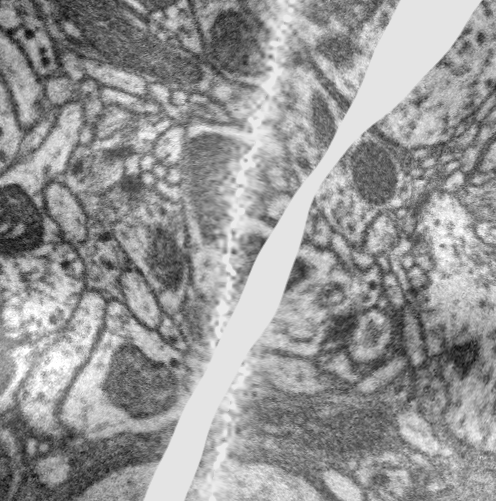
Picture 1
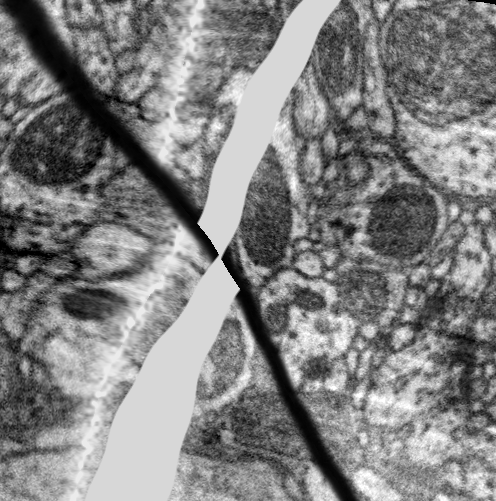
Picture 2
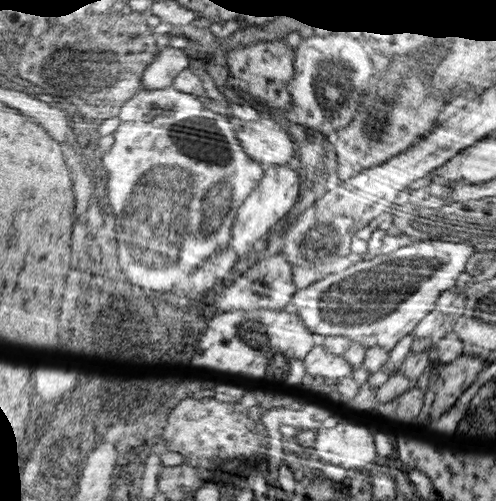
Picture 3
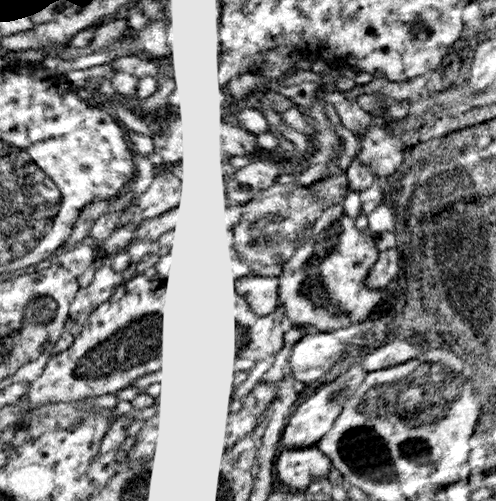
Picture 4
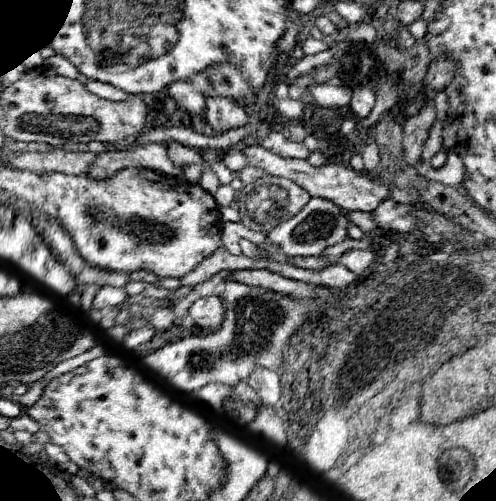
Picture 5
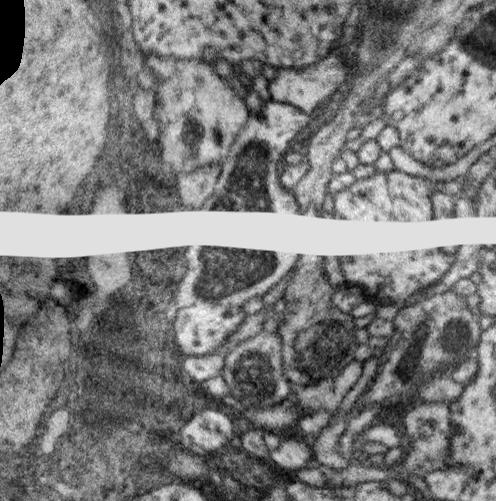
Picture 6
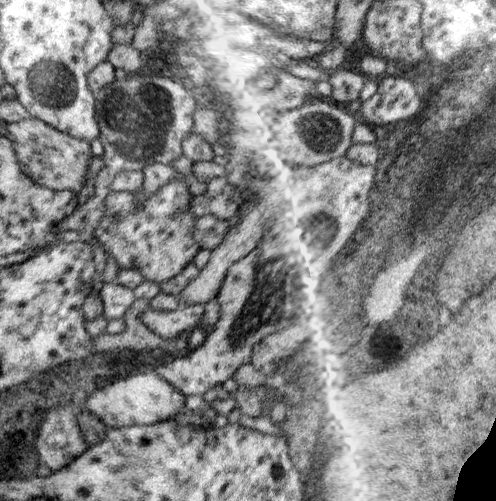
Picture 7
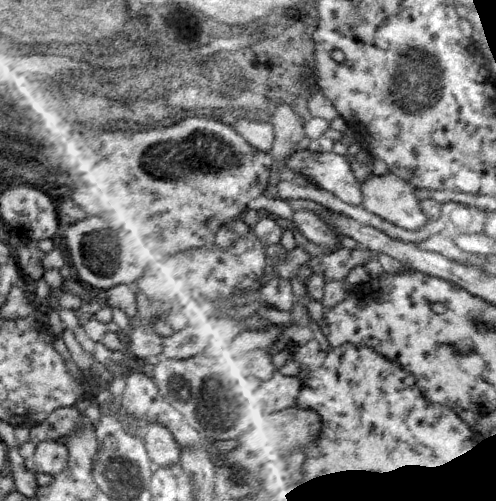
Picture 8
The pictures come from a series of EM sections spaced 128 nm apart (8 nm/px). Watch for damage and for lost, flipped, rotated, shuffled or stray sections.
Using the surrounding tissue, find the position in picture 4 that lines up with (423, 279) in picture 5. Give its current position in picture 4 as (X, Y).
(429, 193)

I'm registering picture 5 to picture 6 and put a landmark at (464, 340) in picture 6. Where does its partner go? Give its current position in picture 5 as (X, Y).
(162, 104)

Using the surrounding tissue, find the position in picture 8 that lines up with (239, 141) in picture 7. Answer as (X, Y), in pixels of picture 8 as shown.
(163, 315)

